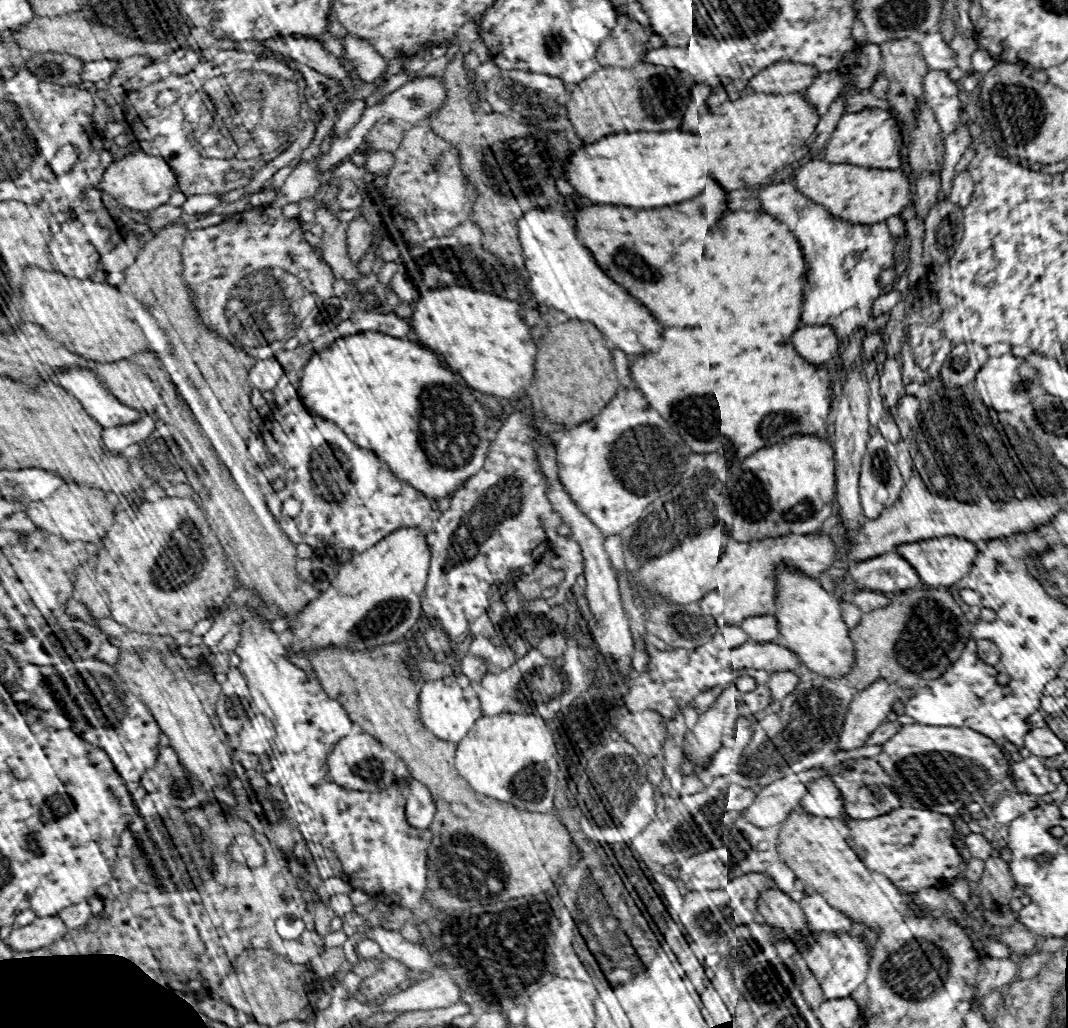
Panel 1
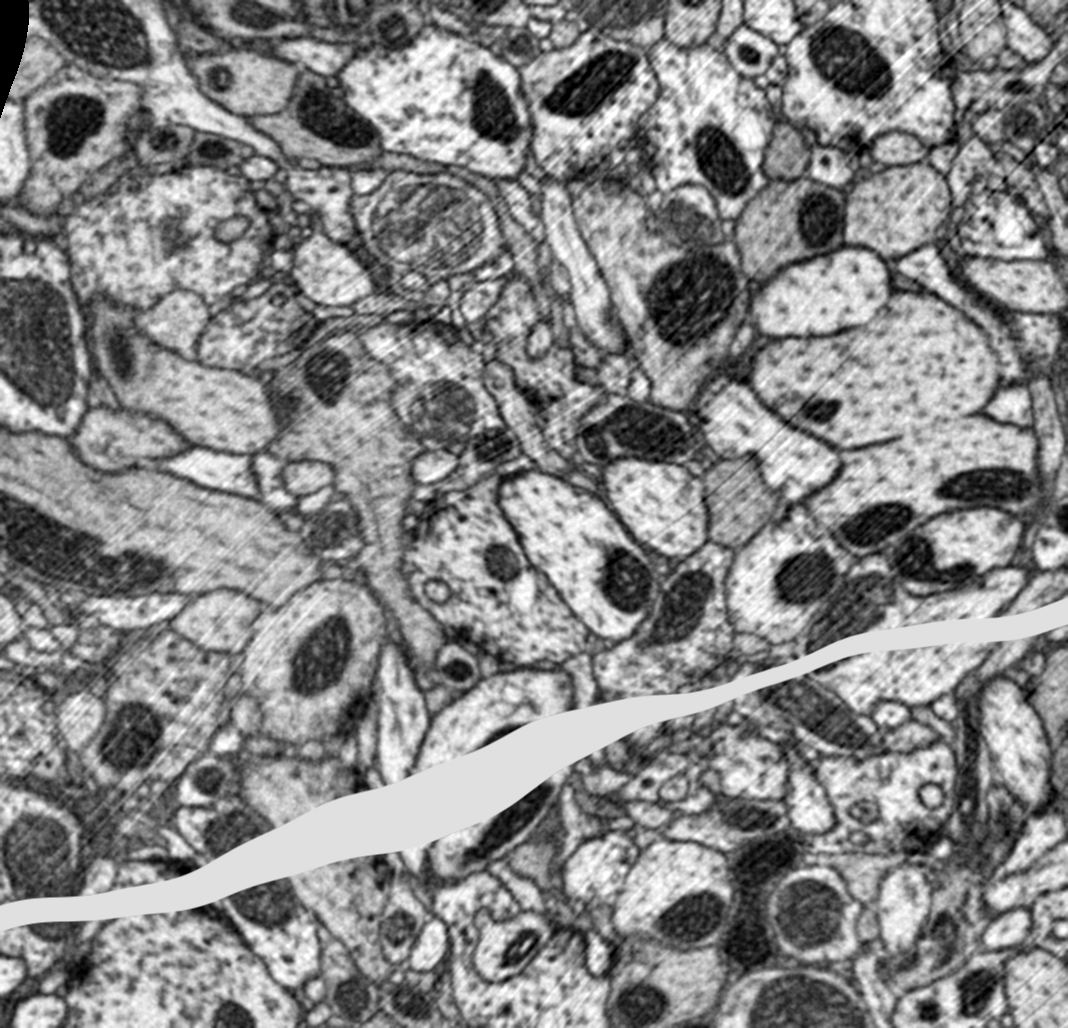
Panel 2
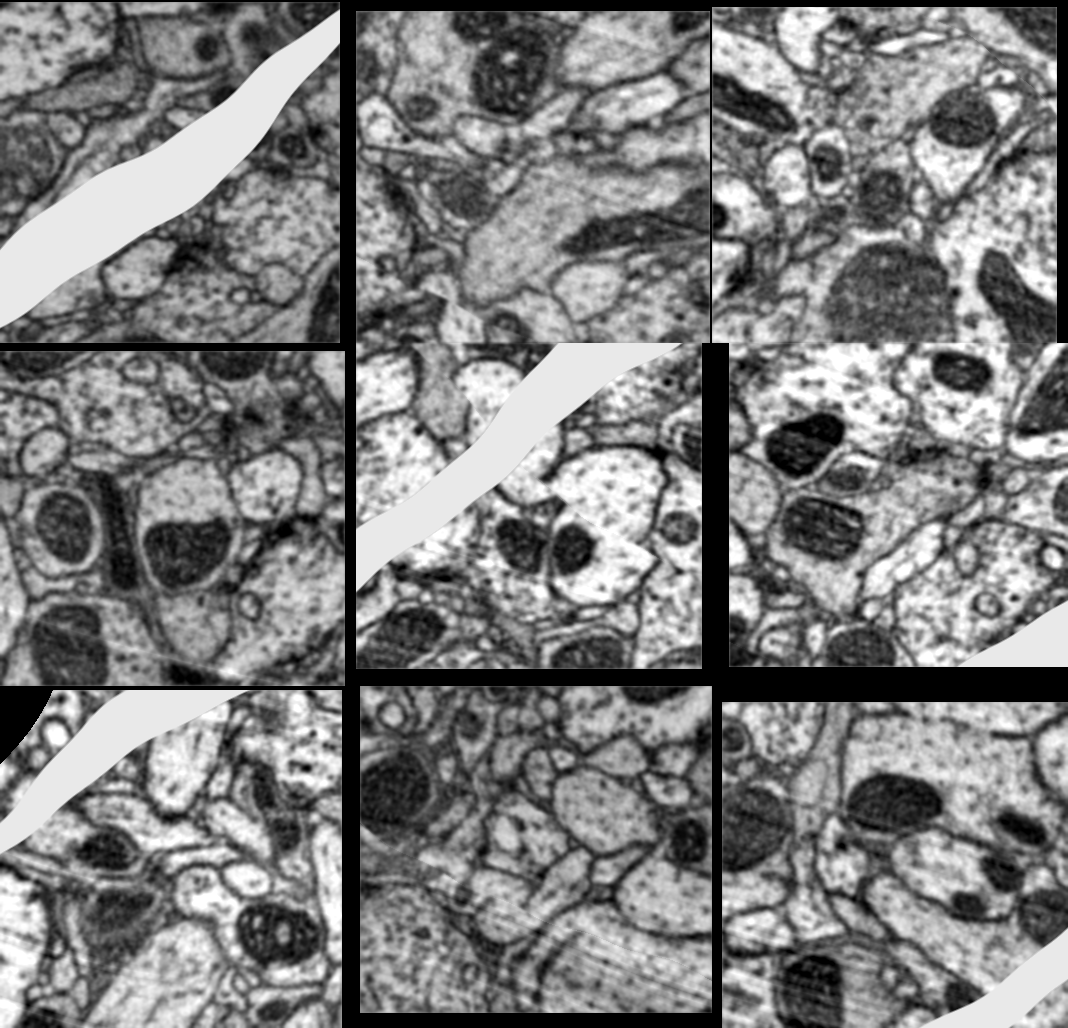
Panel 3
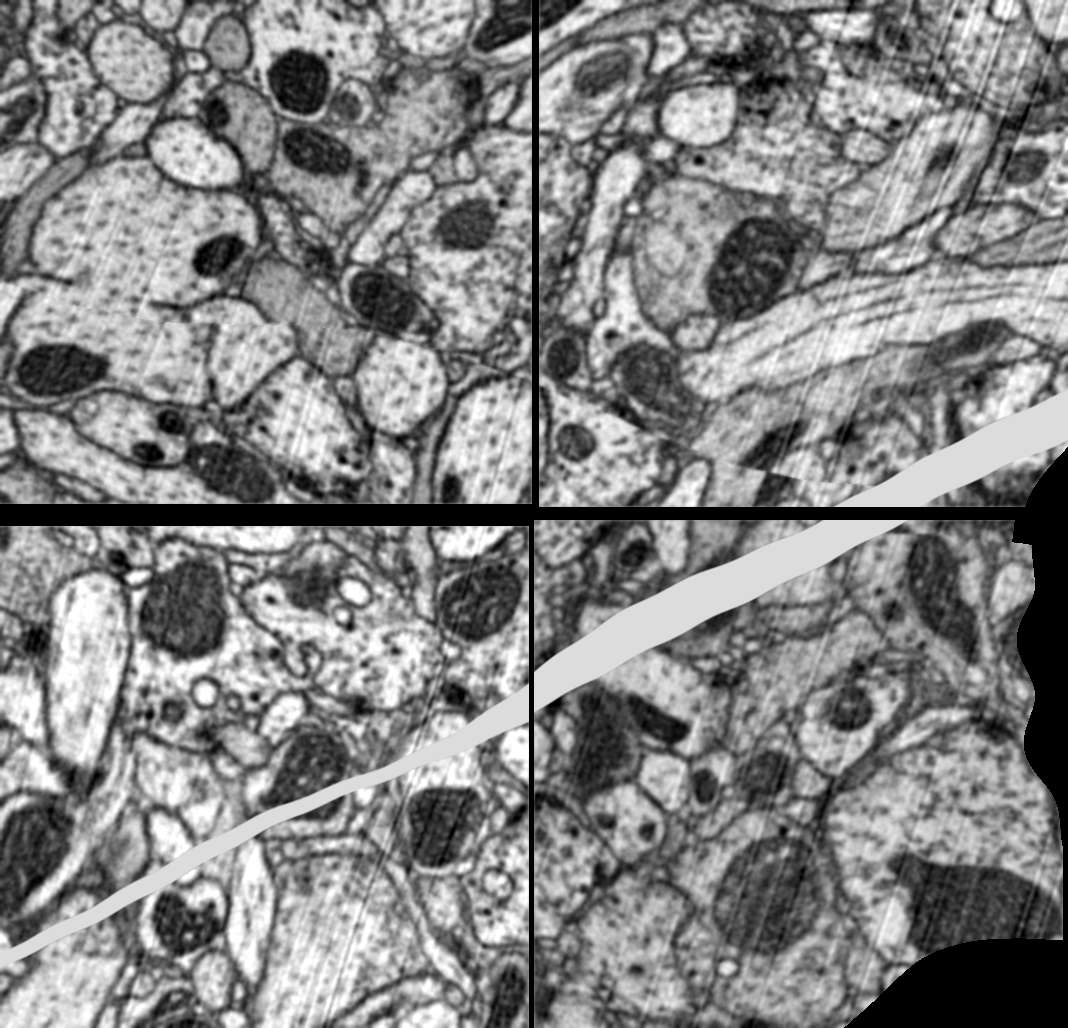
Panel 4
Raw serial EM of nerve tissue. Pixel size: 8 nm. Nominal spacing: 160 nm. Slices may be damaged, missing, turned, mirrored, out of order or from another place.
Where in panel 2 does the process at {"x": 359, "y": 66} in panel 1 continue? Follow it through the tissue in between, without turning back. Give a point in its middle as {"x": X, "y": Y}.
{"x": 589, "y": 297}

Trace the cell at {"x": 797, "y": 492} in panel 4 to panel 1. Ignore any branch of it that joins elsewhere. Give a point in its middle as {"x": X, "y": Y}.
{"x": 80, "y": 513}

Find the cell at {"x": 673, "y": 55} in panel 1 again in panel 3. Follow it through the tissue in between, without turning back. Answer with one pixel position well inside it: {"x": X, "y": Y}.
{"x": 662, "y": 791}

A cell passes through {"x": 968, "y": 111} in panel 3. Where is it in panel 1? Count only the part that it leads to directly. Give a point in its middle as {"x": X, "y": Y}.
{"x": 88, "y": 693}

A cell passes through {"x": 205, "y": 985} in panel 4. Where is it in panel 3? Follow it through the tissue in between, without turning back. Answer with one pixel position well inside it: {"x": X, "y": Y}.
{"x": 311, "y": 1022}

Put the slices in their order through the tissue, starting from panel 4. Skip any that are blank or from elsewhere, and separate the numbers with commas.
4, 3, 2, 1

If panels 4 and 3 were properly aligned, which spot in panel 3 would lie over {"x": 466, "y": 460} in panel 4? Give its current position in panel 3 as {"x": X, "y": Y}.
{"x": 585, "y": 541}

